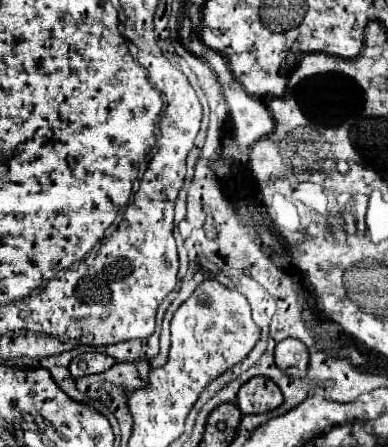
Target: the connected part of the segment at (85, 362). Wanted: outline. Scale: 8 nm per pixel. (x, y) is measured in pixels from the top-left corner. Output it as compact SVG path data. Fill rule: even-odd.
M83 353L83 355L77 355L71 361L69 371L77 379L77 377L83 377L83 375L91 375L91 373L103 373L109 367L113 367L115 363L117 361L111 355L105 355L105 353Z

